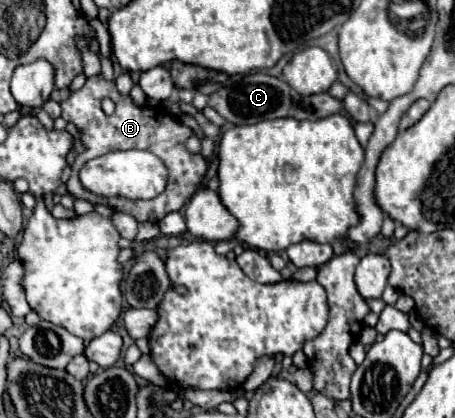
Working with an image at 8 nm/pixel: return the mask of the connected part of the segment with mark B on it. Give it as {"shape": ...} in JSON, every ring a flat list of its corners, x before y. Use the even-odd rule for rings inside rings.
{"shape":[[102,75,90,77,82,89,74,91,70,95,70,99,62,101,62,117,76,125,76,129,80,131,82,143,84,143,84,151,76,157,76,161,72,165,70,181,66,183,68,193,72,193,72,195,76,195,80,199,86,199,90,203,108,205,114,211,130,213,140,223,142,221,158,223,164,215,168,215,172,211,180,211,184,207,184,203,196,193,198,183,200,183,202,175,206,173,204,157,202,155,190,155,184,149,184,143,192,135,192,129,186,127,184,123,180,123,176,117,172,117,166,111,134,105,130,95,120,95,118,93,114,79,106,81],[106,97,110,97,116,103,116,111,112,115,104,115,104,111,102,111,102,99,106,99],[122,149,146,149,146,151,158,155,164,161,164,165,168,167,168,173,170,173,170,181,168,181,166,191,160,193,156,199,150,199,150,201,142,201,142,199,138,199,138,201,134,201,134,199,116,199,116,197,112,197,112,201,110,201,110,197,96,195,96,193,92,193,92,191,82,187,78,173,80,173,80,169,82,169,82,165,86,161,90,161,90,159,94,159,98,155,106,155,110,151,122,151]]}

